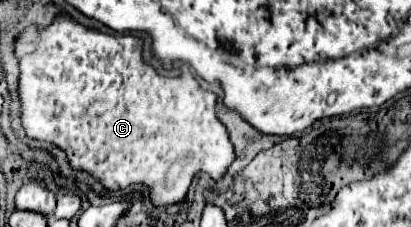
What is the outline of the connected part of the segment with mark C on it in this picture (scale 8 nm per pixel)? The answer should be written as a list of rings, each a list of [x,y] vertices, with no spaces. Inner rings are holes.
[[[58,16],[54,24],[50,24],[48,28],[40,30],[40,32],[36,28],[28,28],[16,42],[16,56],[20,58],[20,100],[22,100],[22,124],[24,124],[26,134],[32,138],[54,142],[56,146],[60,146],[68,154],[68,160],[74,168],[88,170],[108,190],[120,190],[120,188],[126,188],[126,186],[138,182],[138,184],[144,184],[150,188],[150,198],[154,204],[166,206],[166,204],[184,200],[184,194],[188,192],[188,186],[196,172],[208,172],[216,180],[226,172],[226,168],[234,160],[232,144],[228,140],[226,128],[216,120],[216,114],[214,114],[216,94],[202,92],[190,72],[182,72],[180,76],[162,76],[154,68],[146,66],[142,62],[142,40],[138,40],[130,34],[102,34],[98,30],[88,30],[88,28],[80,26],[70,16]]]

